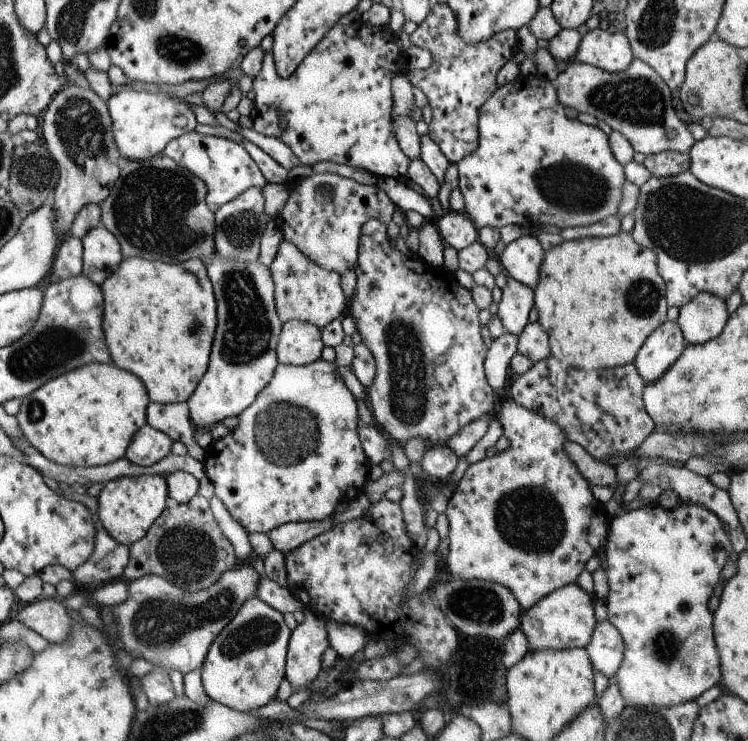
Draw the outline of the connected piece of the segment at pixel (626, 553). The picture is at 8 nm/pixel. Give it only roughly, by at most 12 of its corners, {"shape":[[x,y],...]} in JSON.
{"shape":[[706,508],[617,514],[607,621],[625,708],[721,686]]}

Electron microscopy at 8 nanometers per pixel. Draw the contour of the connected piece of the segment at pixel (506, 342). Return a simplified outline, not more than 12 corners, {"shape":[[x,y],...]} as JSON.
{"shape":[[503,330],[486,350],[483,370],[493,391],[507,380],[518,338]]}

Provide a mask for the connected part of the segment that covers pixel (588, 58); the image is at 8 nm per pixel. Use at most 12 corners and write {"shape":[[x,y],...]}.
{"shape":[[609,25],[583,30],[573,59],[615,74],[634,57]]}

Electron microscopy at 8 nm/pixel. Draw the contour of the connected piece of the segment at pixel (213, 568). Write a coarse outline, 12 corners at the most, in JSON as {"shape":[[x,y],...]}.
{"shape":[[199,494],[130,544],[127,580],[190,594],[237,564]]}

